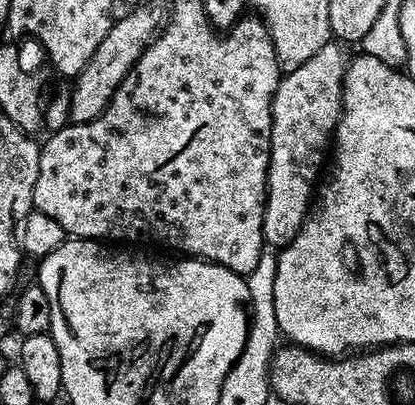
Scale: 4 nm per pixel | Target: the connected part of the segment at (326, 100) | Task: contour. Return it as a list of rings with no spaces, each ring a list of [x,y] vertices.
[[[338,43],[320,47],[308,63],[289,70],[274,92],[270,170],[266,176],[266,210],[262,224],[267,246],[290,245],[312,208],[318,172],[322,169],[322,160],[325,157],[327,160],[334,131],[342,117],[342,84],[346,78],[348,56],[341,48],[345,49]]]

